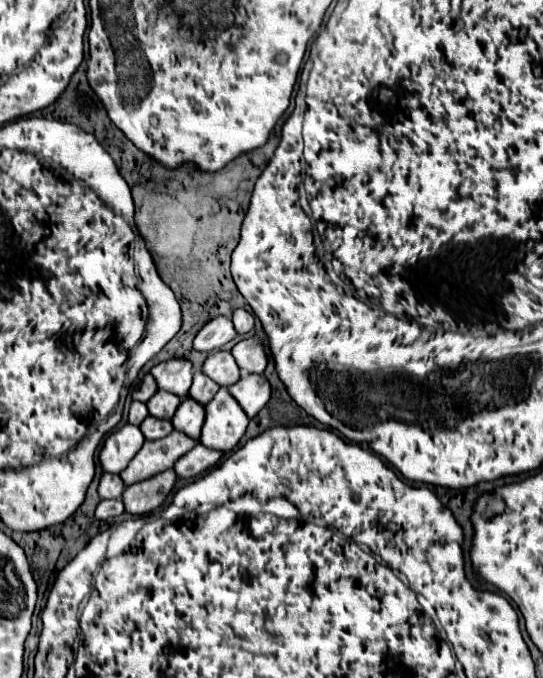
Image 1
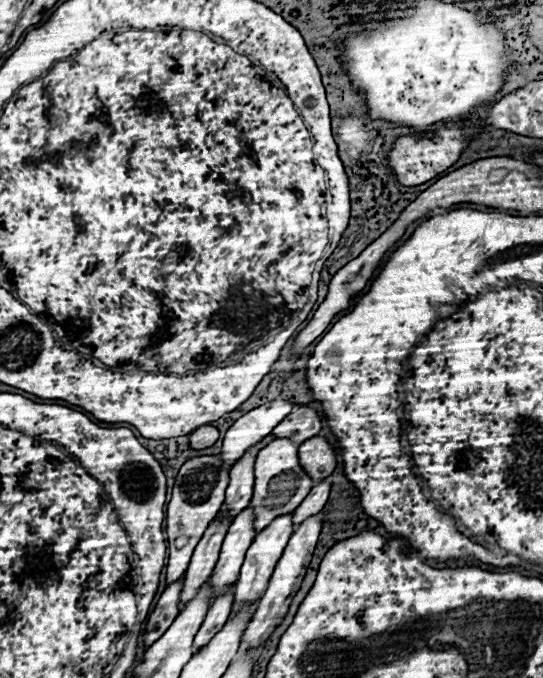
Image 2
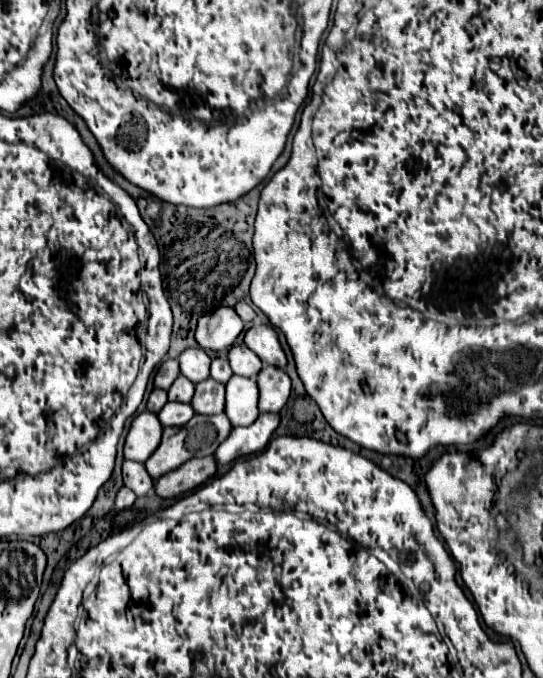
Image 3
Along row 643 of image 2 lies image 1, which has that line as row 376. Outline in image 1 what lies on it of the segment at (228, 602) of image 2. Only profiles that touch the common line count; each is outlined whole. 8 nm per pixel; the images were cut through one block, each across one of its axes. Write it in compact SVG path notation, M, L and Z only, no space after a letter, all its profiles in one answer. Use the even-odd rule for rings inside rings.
M196 368L194 370L194 384L192 384L192 388L190 388L190 396L194 398L194 400L198 400L198 402L202 402L202 404L208 404L210 400L212 400L212 396L218 392L218 384L212 380L212 378L208 378L200 368Z

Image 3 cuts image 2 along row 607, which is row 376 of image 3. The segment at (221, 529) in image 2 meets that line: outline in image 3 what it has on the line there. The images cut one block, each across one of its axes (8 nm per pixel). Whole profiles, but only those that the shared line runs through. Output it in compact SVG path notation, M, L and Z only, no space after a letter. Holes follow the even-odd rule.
M178 376L174 380L174 384L170 386L170 392L168 392L168 398L174 400L174 402L190 402L194 396L194 384L184 378L184 376Z

